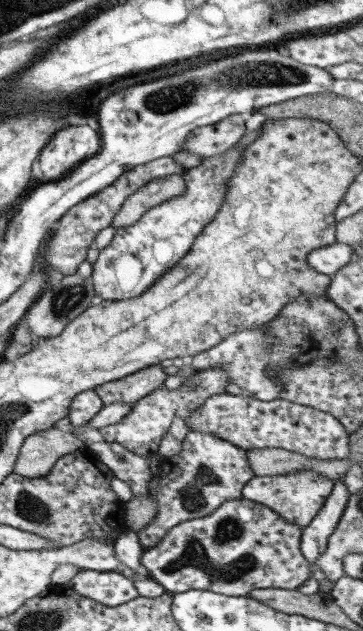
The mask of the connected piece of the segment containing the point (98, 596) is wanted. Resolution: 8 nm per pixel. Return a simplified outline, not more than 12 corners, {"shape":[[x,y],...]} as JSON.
{"shape":[[81,570],[68,585],[80,596],[120,606],[139,595],[129,577]]}

